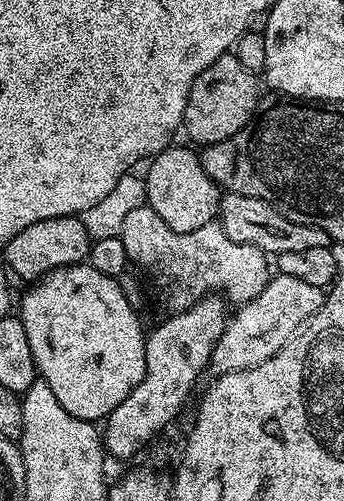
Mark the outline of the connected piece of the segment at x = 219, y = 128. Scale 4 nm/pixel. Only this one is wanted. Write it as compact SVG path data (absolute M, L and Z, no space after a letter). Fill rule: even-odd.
M228 51L219 56L193 83L189 99L185 103L185 115L182 128L196 141L199 147L216 145L241 131L249 123L259 105L261 90L256 74L251 73L235 58L234 52Z

